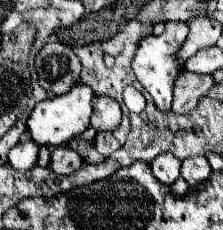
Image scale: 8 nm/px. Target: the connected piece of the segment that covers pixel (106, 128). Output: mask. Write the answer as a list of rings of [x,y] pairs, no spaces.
[[[96,96],[94,98],[94,114],[92,114],[92,126],[98,132],[112,132],[120,126],[120,104],[110,96]]]

